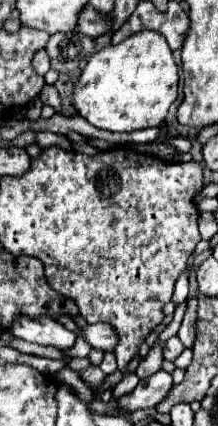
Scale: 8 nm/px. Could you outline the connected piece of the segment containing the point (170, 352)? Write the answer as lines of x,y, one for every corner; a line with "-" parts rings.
172,336
172,338
166,342
166,346
164,346
164,360
174,362
174,360
180,356
182,350
184,350
184,346
182,346
182,342
178,340
178,336

